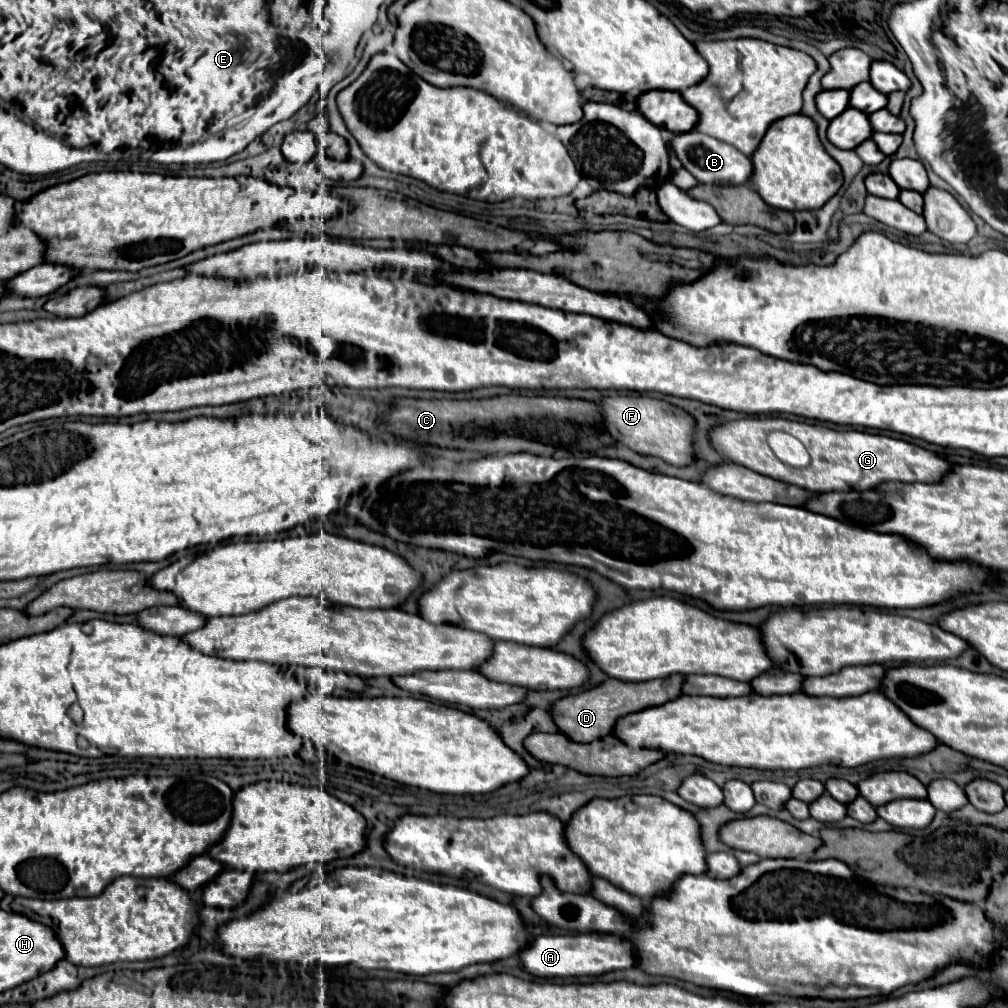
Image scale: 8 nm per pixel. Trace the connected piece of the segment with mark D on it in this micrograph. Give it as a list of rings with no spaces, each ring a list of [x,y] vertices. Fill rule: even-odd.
[[[680,674],[660,678],[660,680],[648,680],[648,682],[622,682],[622,680],[610,678],[604,684],[590,688],[582,694],[566,696],[558,700],[552,708],[552,716],[560,732],[568,732],[568,736],[580,742],[594,742],[608,736],[622,716],[628,716],[630,712],[638,712],[650,706],[660,706],[668,700],[682,696],[684,680],[686,676],[680,676]]]

